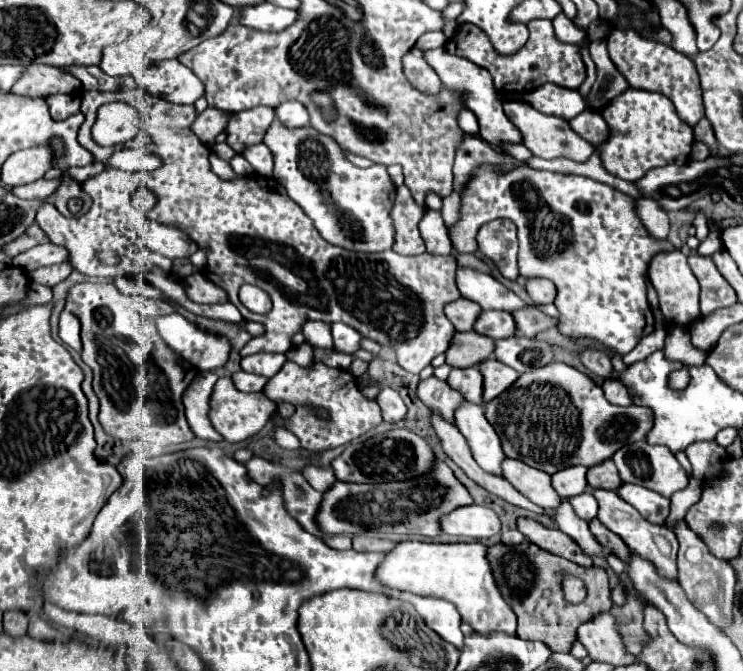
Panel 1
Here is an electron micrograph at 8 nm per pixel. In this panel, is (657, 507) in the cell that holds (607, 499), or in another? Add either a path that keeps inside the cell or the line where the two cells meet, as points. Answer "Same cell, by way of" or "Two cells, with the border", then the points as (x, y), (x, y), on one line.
Two cells, with the border (615, 491), (618, 497), (622, 498), (622, 501), (633, 506), (646, 521), (664, 525)

